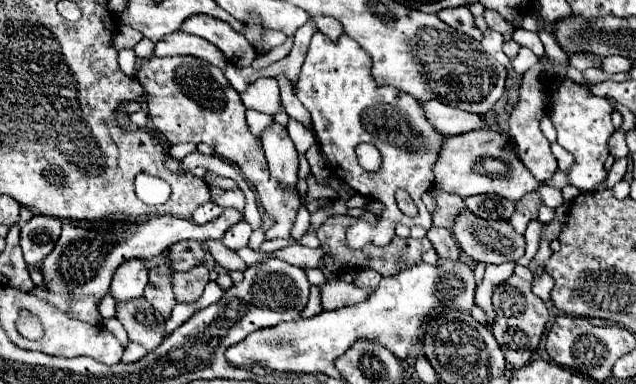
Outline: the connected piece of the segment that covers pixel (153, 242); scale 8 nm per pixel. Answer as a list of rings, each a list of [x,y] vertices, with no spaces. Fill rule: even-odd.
[[[224,209],[224,213],[206,225],[196,225],[188,219],[180,217],[152,217],[146,221],[126,221],[126,219],[114,219],[114,221],[102,221],[96,229],[86,231],[80,227],[74,227],[70,223],[62,225],[62,235],[54,247],[54,251],[46,257],[42,263],[44,273],[44,285],[32,289],[32,295],[38,295],[40,299],[46,299],[50,305],[62,309],[72,319],[102,325],[104,317],[98,311],[98,303],[108,293],[114,271],[130,259],[152,259],[164,251],[170,249],[170,245],[182,241],[182,239],[222,239],[222,235],[242,219],[242,213],[234,209]]]

